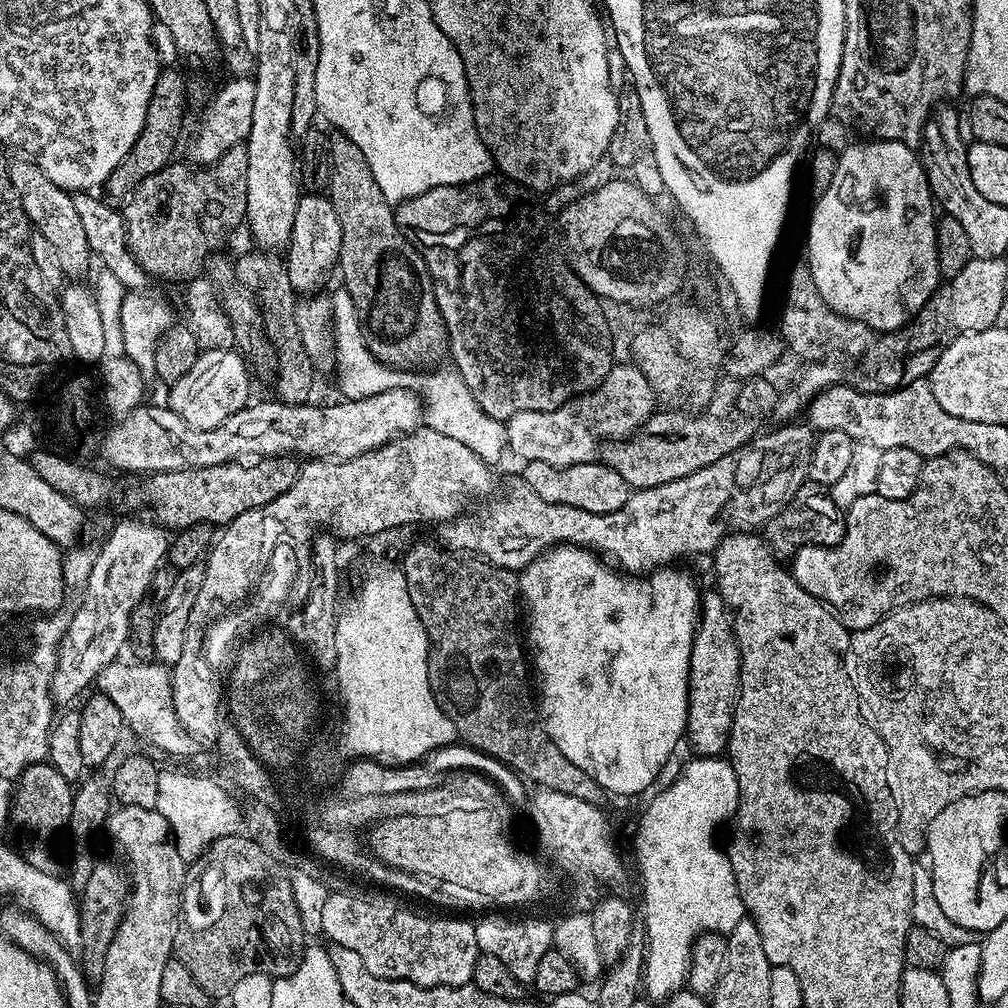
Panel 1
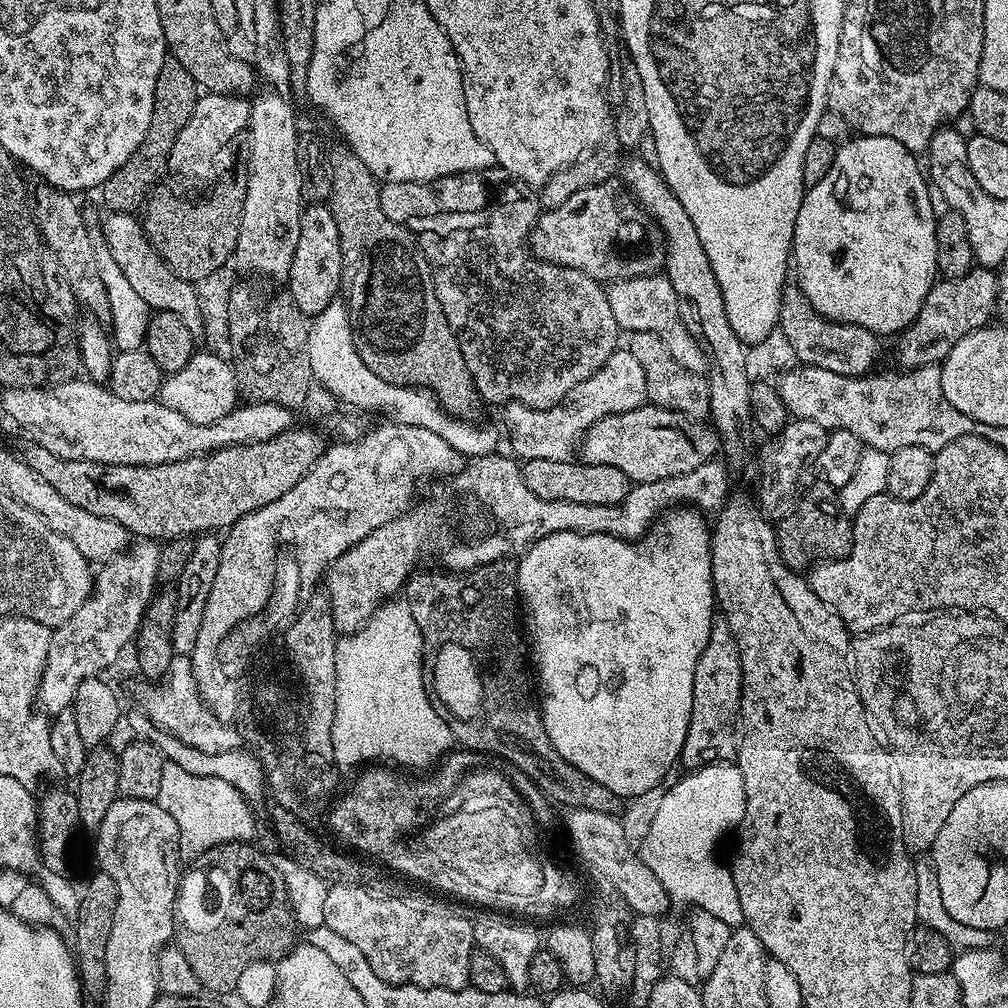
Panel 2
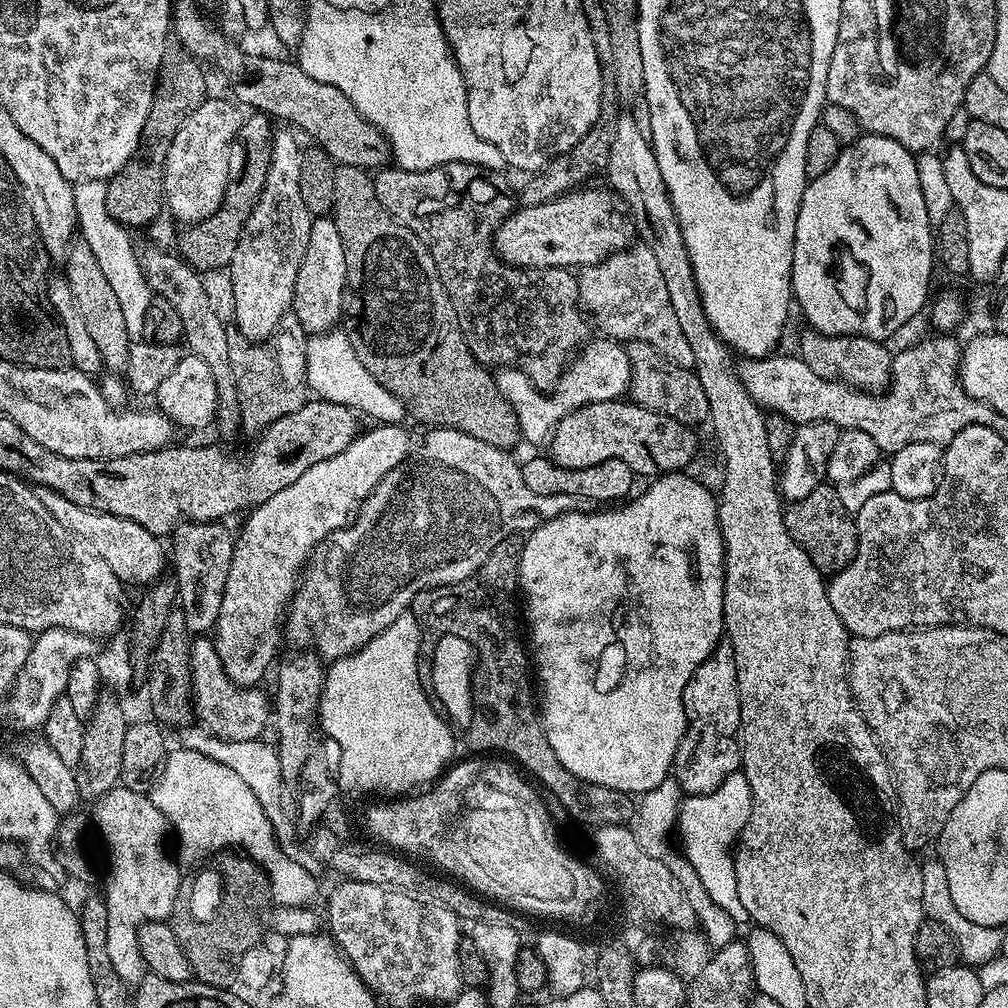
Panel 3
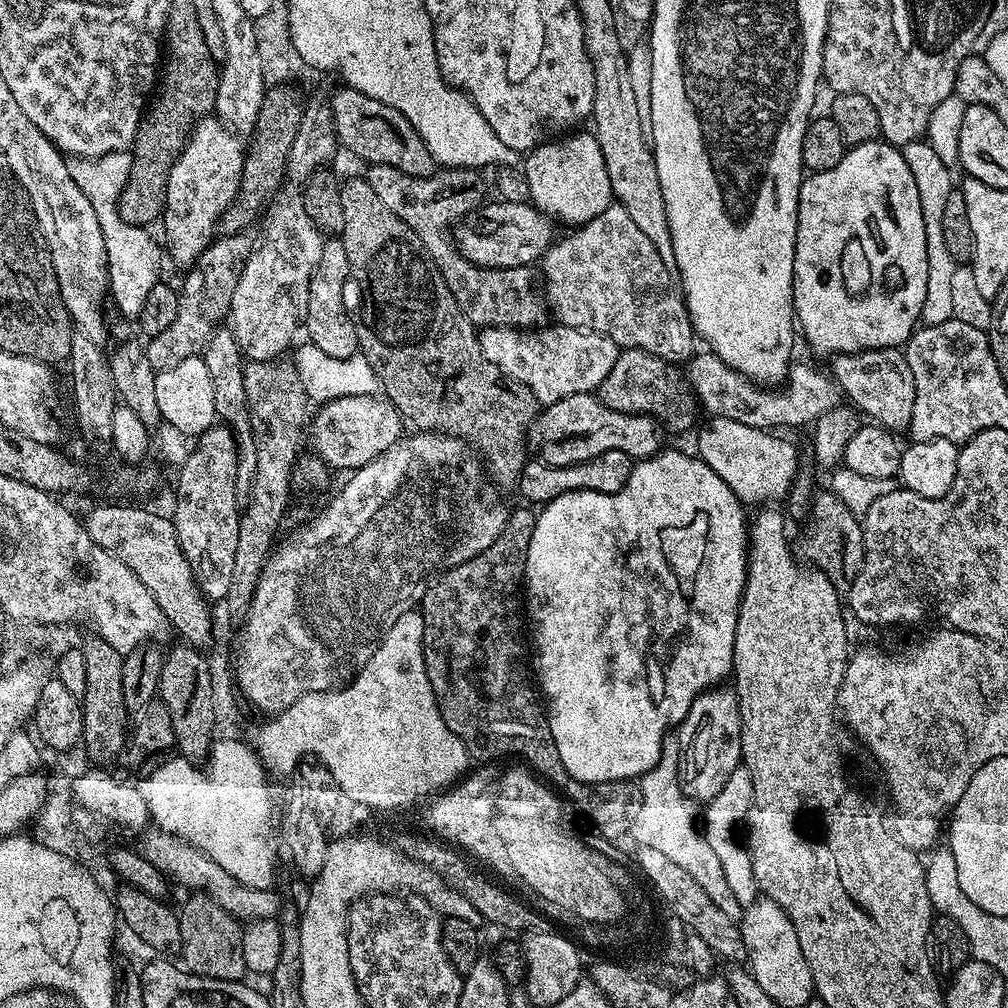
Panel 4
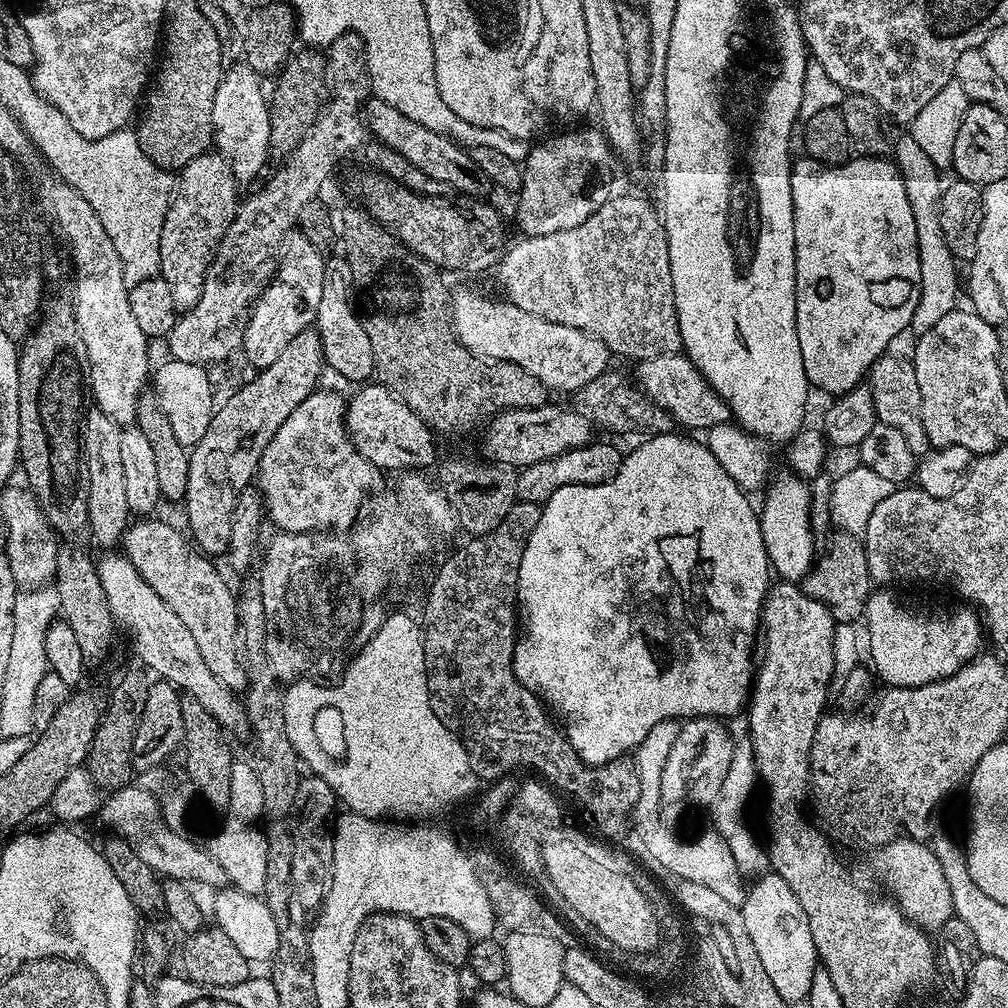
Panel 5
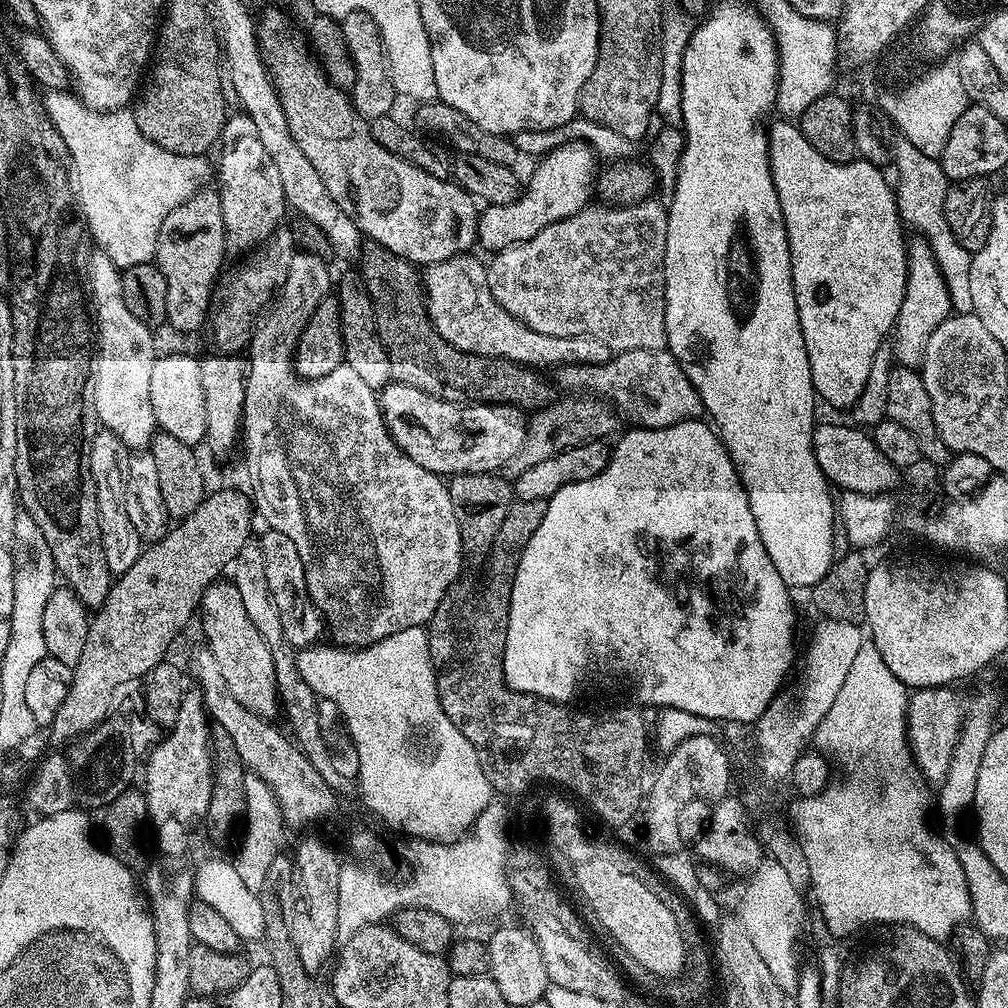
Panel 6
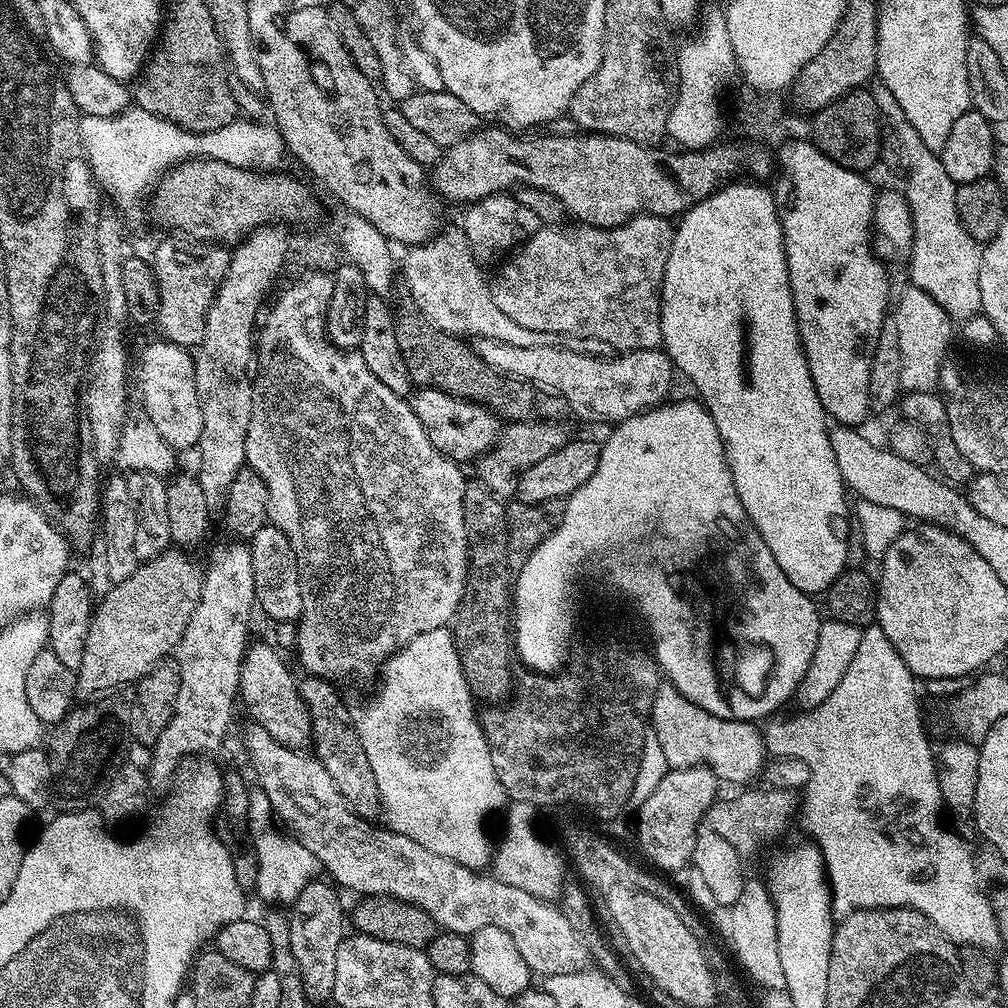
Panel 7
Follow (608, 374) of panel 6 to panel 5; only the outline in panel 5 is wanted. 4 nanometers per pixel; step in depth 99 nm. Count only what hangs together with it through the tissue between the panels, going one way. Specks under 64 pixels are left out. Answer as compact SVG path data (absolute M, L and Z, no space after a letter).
M683 354L675 356L663 356L662 358L650 358L641 360L635 365L634 379L649 398L658 406L665 408L681 429L701 428L707 430L719 424L727 424L730 413L726 402L706 382L704 375L698 371L688 357Z

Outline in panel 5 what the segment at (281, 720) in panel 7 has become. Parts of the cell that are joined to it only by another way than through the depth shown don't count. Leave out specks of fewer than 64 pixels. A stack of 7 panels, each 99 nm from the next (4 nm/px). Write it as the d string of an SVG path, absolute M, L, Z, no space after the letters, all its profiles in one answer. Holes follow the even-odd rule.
M144 518L128 525L122 541L123 555L142 574L142 578L160 595L162 602L182 618L190 629L206 666L227 688L240 690L247 685L247 674L241 661L241 632L237 593L232 592L224 576L209 557L194 550L185 533L164 520ZM140 523L140 524L136 524ZM184 536L185 540L184 541ZM188 544L189 545L188 545Z

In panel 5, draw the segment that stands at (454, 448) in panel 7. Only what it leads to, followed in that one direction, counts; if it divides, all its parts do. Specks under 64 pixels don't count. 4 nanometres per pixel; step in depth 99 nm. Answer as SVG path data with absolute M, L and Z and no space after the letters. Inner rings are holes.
M368 382L361 388L364 389L346 404L348 435L356 445L356 451L362 453L380 470L424 470L427 464L435 465L437 437L427 422L385 384ZM555 402L544 404L541 408L512 408L508 412L499 412L487 425L488 433L484 436L484 448L493 456L495 463L519 470L526 466L534 466L534 462L542 462L554 458L558 454L566 454L566 450L580 448L593 439L594 425L575 407L559 408Z

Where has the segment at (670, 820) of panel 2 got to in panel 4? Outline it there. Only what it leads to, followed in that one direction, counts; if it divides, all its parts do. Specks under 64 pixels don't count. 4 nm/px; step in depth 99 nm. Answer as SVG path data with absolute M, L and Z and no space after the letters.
M743 766L736 768L730 776L730 781L726 782L714 799L707 803L706 822L704 824L703 821L702 824L702 831L707 842L722 865L723 876L726 878L727 885L730 886L731 894L744 908L757 899L759 888L754 878L747 847L734 838L734 830L736 824L741 825L747 819L752 798L753 783L750 782L748 769Z

